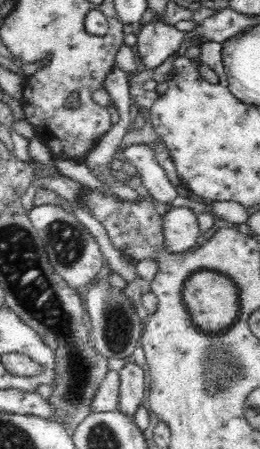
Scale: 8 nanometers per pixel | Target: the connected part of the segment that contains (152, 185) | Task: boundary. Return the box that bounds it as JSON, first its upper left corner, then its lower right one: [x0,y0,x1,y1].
[119,143,178,210]

